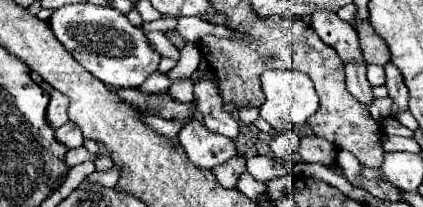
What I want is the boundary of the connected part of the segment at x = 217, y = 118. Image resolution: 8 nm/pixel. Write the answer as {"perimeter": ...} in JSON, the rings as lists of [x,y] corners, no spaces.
{"perimeter":[[[201,64],[199,72],[201,72],[201,82],[195,84],[195,104],[197,104],[197,110],[203,114],[205,126],[217,134],[223,134],[235,140],[239,134],[239,122],[231,114],[225,114],[219,88],[207,76],[209,64]]]}

